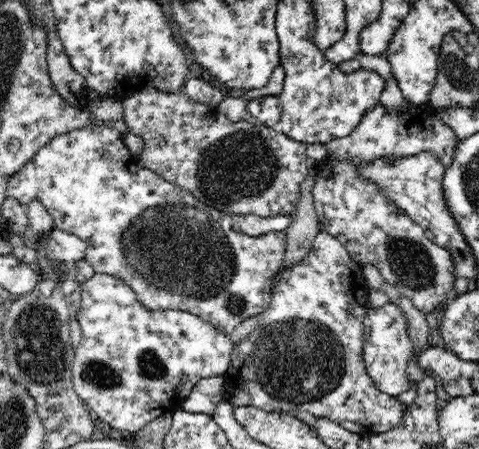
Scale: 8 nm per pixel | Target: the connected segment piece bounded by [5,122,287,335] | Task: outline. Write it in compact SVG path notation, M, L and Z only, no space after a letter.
M91 123L69 133L62 133L55 136L44 146L34 158L31 158L25 165L10 178L6 185L6 196L17 200L20 204L28 205L30 200L40 200L54 219L54 226L61 231L69 232L75 237L86 242L85 259L88 264L92 264L94 271L104 275L110 275L122 279L132 287L136 293L138 301L146 305L150 311L160 310L181 310L202 317L209 322L218 332L230 335L230 333L246 318L258 316L270 304L273 295L272 284L282 273L282 262L286 250L287 236L285 231L267 232L259 237L248 236L236 226L235 217L226 211L213 209L210 205L199 201L190 191L162 179L160 175L154 173L154 169L142 167L138 159L131 154L124 142L125 134L119 132L113 126Z

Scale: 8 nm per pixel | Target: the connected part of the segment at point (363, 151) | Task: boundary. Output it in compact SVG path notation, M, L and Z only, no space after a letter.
M430 102L414 106L408 104L408 108L396 113L396 111L384 109L384 105L378 104L371 108L362 117L358 126L345 137L327 142L328 156L337 160L356 160L357 164L369 165L378 160L400 160L402 156L416 156L418 153L434 153L437 159L448 168L454 162L454 153L461 139L456 136L454 130L448 127L442 119L438 119L438 108L430 105Z

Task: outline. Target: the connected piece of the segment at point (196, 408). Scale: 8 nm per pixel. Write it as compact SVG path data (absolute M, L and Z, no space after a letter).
M223 376L200 380L192 388L192 393L188 395L188 398L183 400L181 408L187 412L212 416L222 401L225 386Z

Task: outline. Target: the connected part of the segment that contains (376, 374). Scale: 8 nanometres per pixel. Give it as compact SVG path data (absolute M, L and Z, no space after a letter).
M386 303L382 307L369 309L364 320L364 340L362 357L366 372L374 381L376 389L388 394L398 396L407 392L410 388L410 378L406 375L410 358L414 354L413 341L408 336L406 317L402 309L392 303Z

